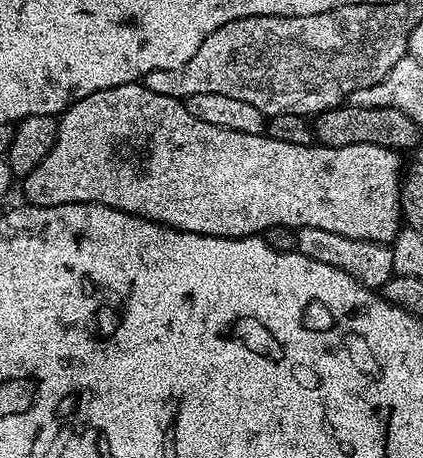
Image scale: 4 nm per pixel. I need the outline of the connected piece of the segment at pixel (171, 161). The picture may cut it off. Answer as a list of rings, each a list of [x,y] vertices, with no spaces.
[[[136,82],[134,84],[122,84],[121,86],[113,86],[105,90],[97,90],[97,94],[89,94],[89,98],[81,98],[75,104],[72,104],[66,112],[58,117],[59,133],[57,134],[57,142],[53,146],[53,150],[49,150],[49,154],[41,162],[41,166],[37,166],[37,170],[33,170],[29,175],[22,177],[23,196],[28,205],[36,208],[44,208],[45,206],[61,206],[62,204],[104,204],[110,208],[116,208],[122,212],[128,212],[134,216],[140,216],[146,220],[152,220],[158,224],[166,224],[168,228],[180,228],[182,232],[196,232],[197,234],[205,234],[206,236],[230,236],[232,238],[242,238],[245,236],[258,236],[266,233],[267,229],[280,224],[286,228],[316,228],[317,230],[329,230],[329,234],[341,234],[345,238],[357,238],[358,240],[368,240],[369,242],[377,242],[378,244],[390,245],[401,227],[403,220],[403,203],[400,200],[401,189],[401,168],[399,172],[399,156],[400,153],[393,148],[382,148],[381,146],[369,146],[362,144],[361,146],[341,146],[340,148],[325,148],[322,146],[314,146],[310,148],[307,144],[294,144],[291,140],[278,140],[275,136],[264,134],[245,134],[241,130],[229,130],[221,126],[209,126],[209,122],[201,122],[201,118],[193,118],[193,114],[189,114],[186,103],[182,99],[166,96],[165,94],[153,94],[153,90],[149,90],[142,84]]]

